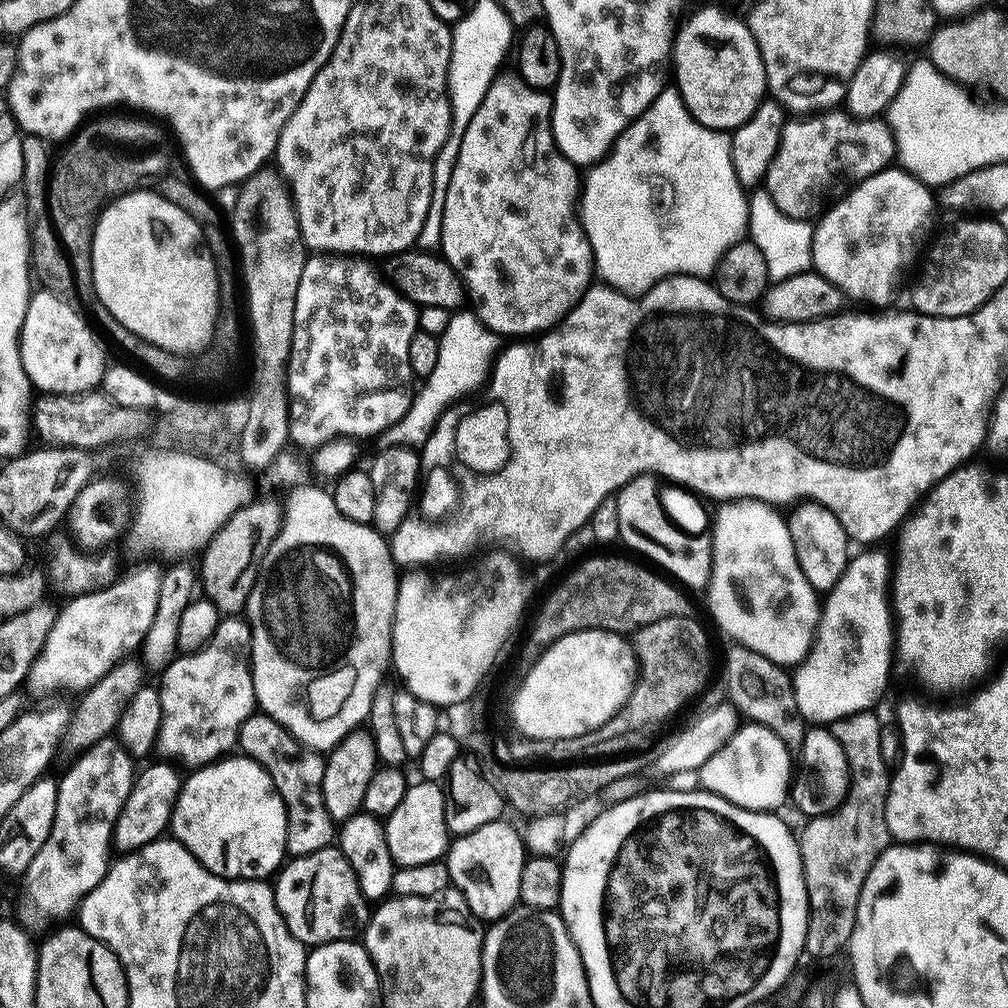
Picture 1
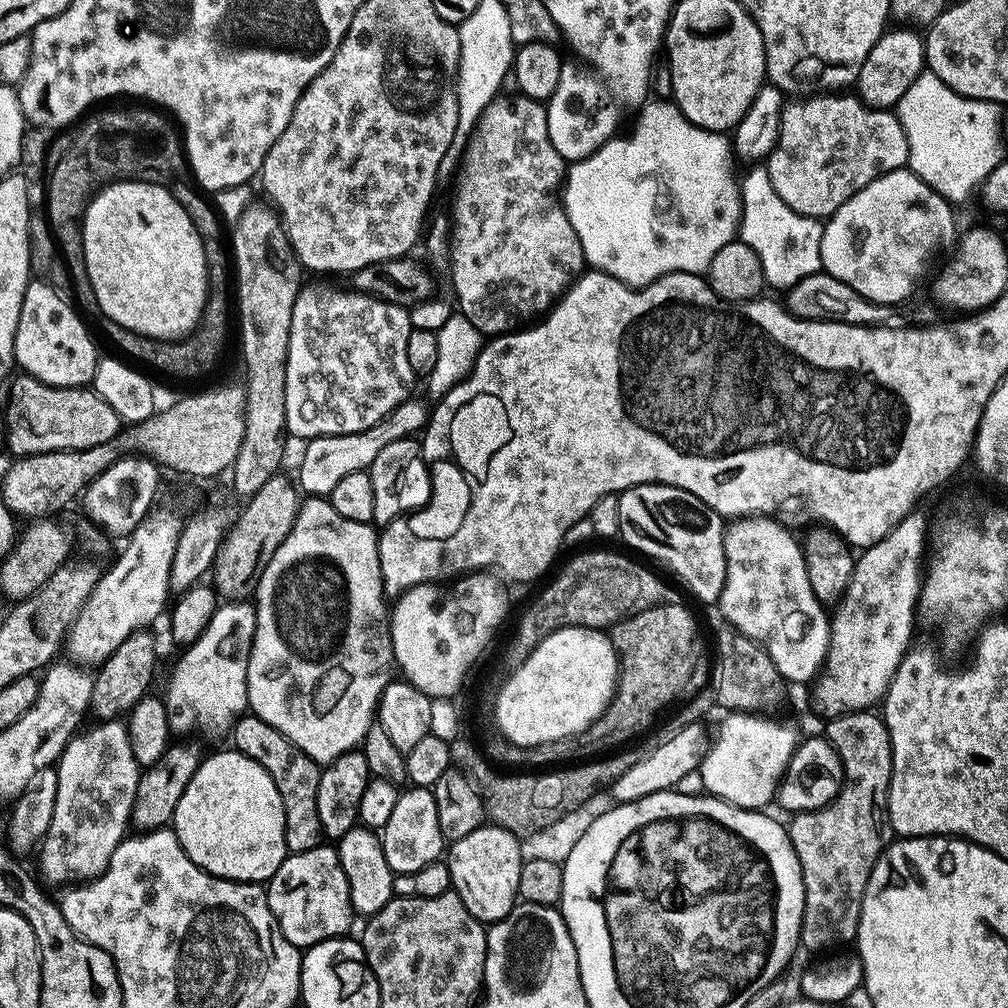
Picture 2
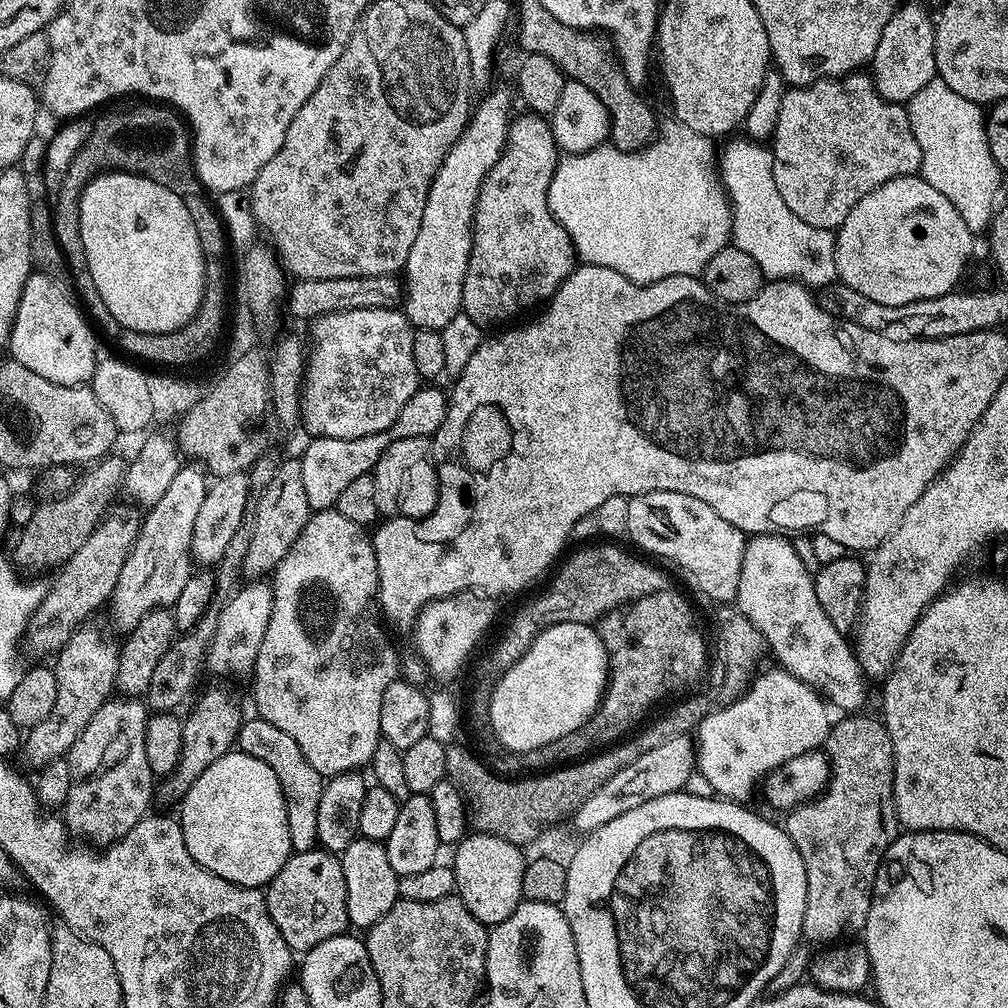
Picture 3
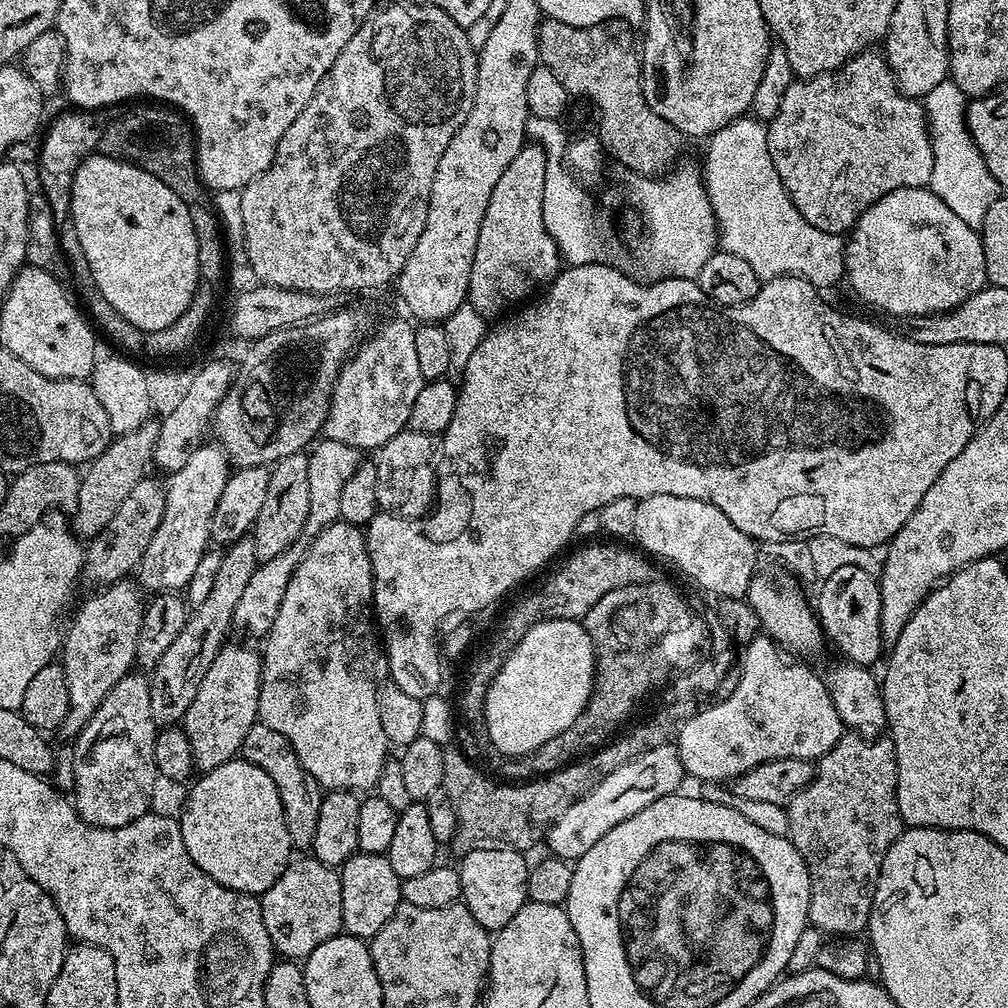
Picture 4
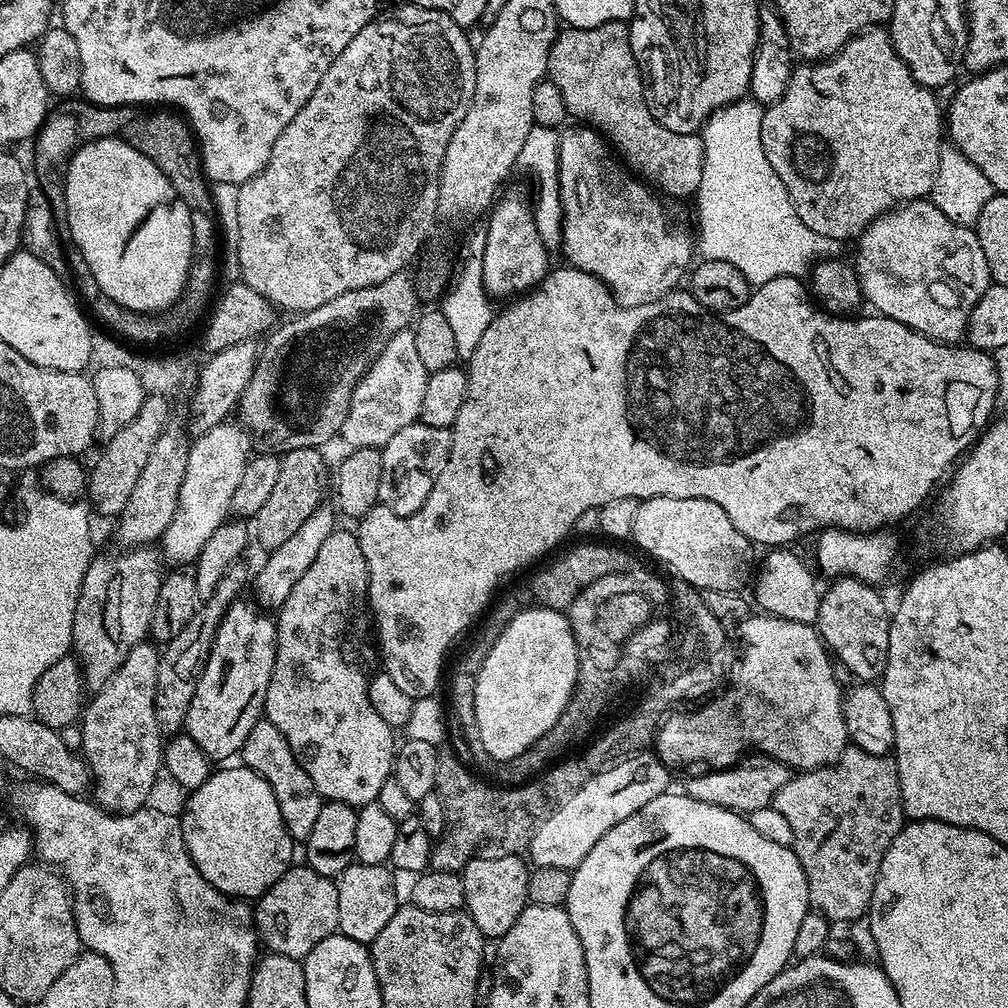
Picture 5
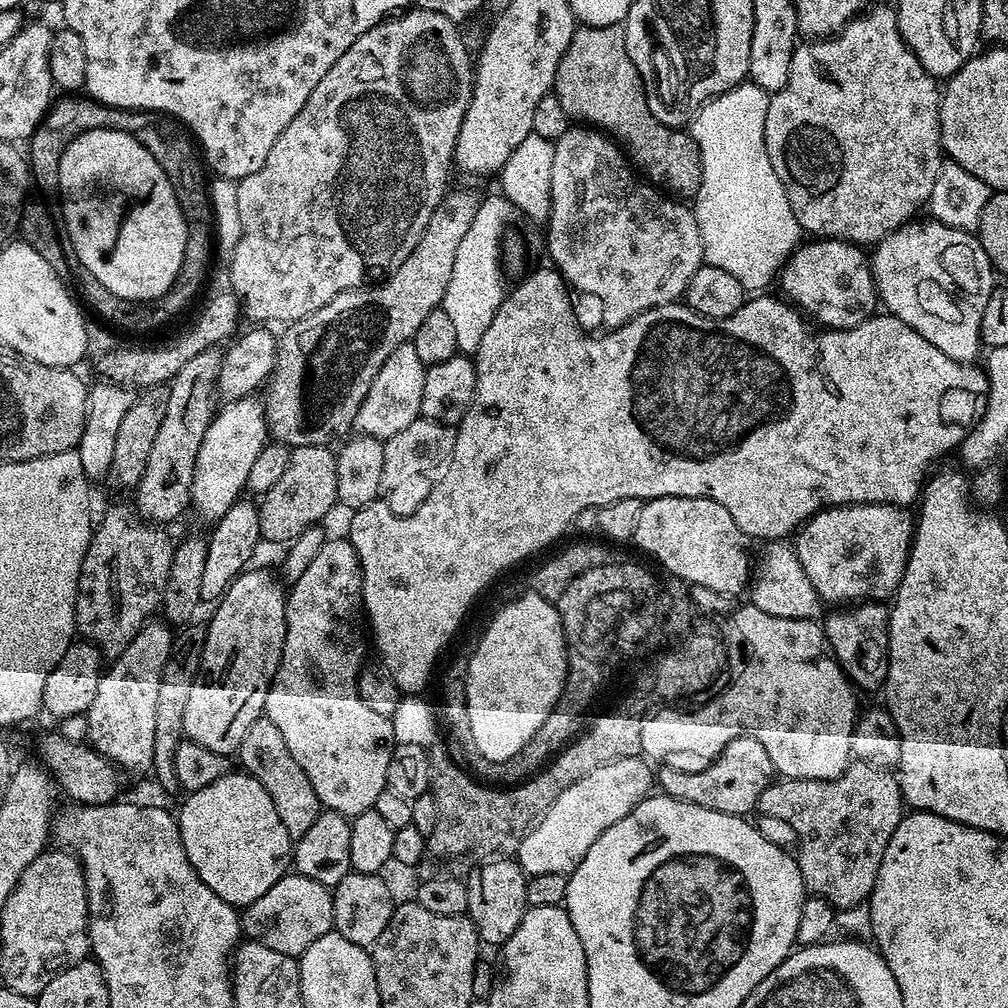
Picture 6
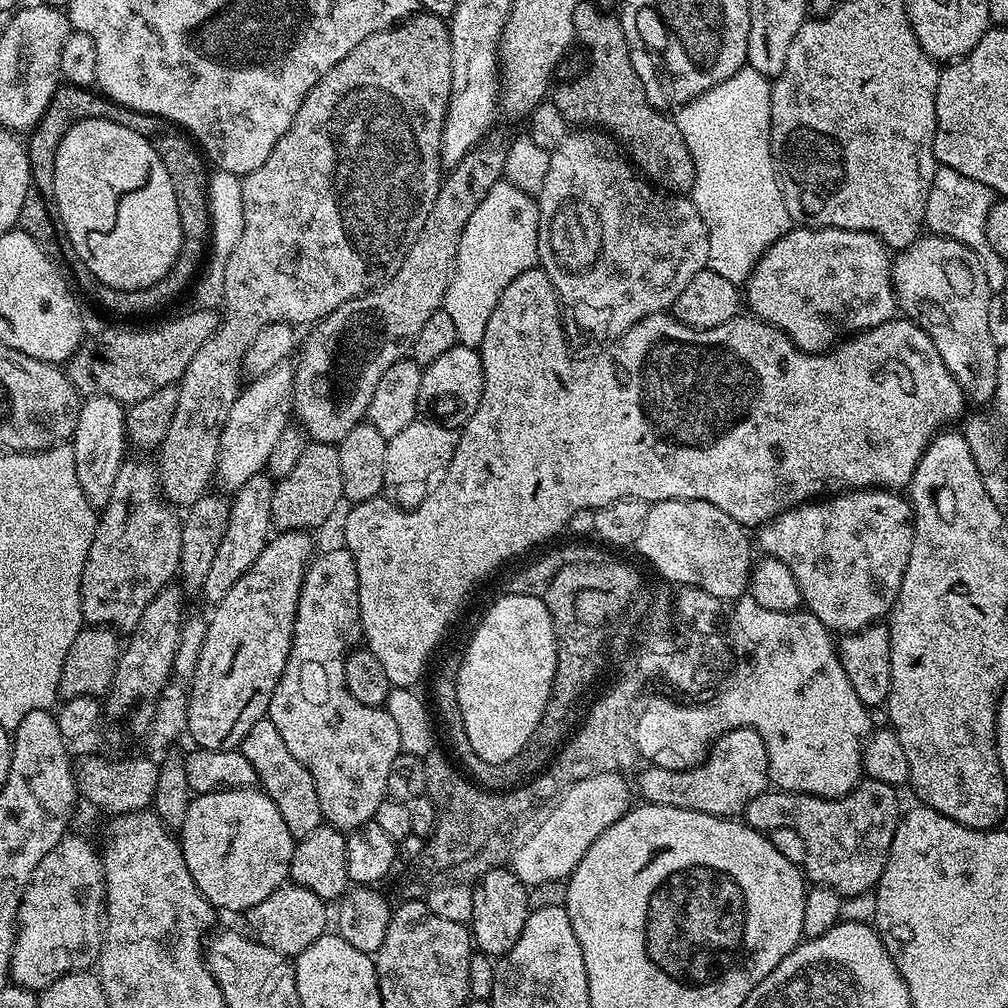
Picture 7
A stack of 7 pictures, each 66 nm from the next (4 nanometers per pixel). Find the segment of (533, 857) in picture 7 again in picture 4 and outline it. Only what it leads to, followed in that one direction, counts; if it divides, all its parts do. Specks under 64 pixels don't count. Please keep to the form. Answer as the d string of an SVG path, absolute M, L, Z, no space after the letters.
M671 743L646 750L606 774L587 794L568 805L562 815L548 827L547 851L569 862L579 860L598 838L618 826L618 822L626 822L626 818L638 814L638 810L658 802L664 796L673 795L683 780L686 780L686 773L680 761L680 753Z

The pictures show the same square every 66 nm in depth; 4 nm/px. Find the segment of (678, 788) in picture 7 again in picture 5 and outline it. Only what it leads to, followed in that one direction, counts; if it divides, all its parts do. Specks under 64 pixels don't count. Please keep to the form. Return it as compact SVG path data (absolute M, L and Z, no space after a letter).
M748 754L736 761L728 768L704 770L699 774L692 774L682 787L683 795L694 798L698 802L710 802L710 806L731 808L741 814L749 814L754 810L771 805L774 794L786 786L794 775L793 769L775 760L772 756L763 754Z

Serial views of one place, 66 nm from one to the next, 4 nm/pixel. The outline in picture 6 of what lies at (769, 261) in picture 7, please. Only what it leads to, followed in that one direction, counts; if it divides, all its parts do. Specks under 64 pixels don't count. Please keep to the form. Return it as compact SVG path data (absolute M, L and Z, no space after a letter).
M812 238L809 241L797 247L778 273L783 299L821 329L857 328L878 308L876 283L865 249L849 240Z

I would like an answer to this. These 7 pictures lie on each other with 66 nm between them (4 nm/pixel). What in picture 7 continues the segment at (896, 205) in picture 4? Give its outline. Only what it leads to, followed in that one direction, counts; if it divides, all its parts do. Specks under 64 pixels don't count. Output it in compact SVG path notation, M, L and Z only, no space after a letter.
M921 234L910 246L899 249L892 260L892 288L896 291L898 308L907 319L926 330L930 342L938 350L946 370L960 384L965 397L976 404L991 405L995 394L995 375L998 374L998 349L994 338L990 338L990 302L994 295L987 284L987 274L977 249L966 246L954 238Z

